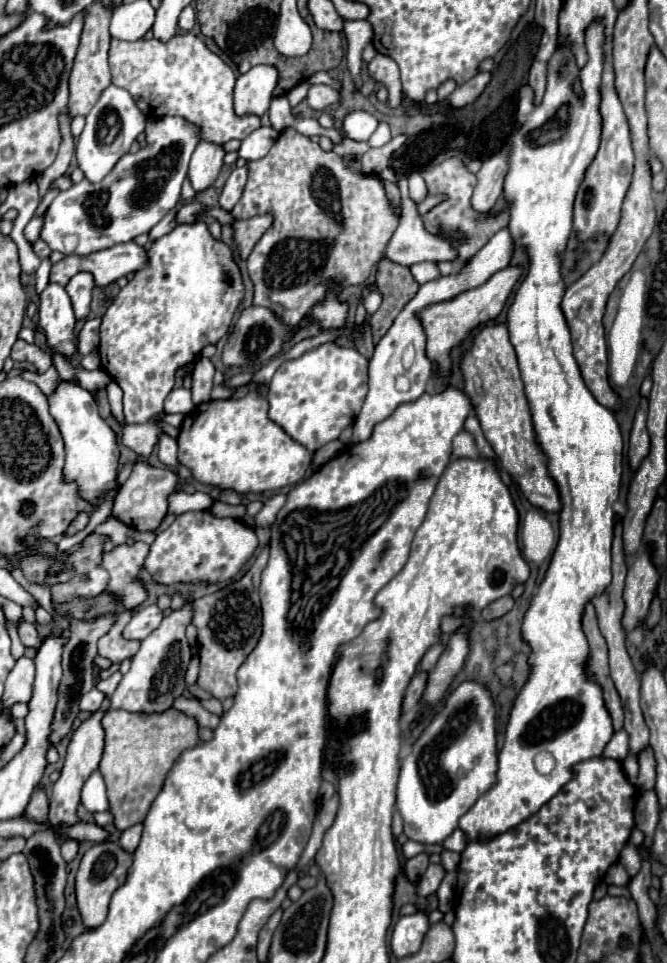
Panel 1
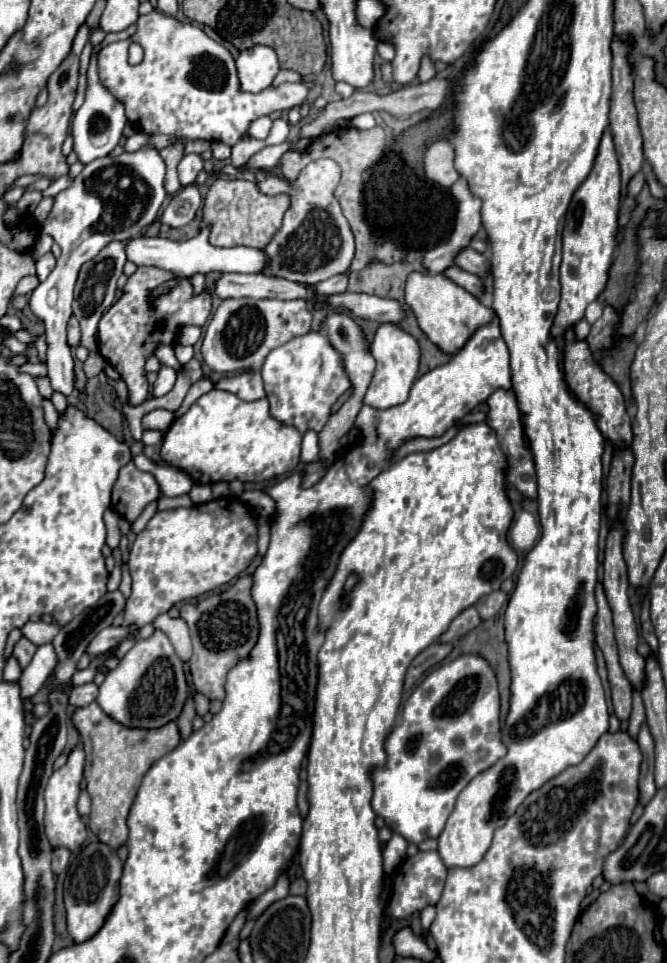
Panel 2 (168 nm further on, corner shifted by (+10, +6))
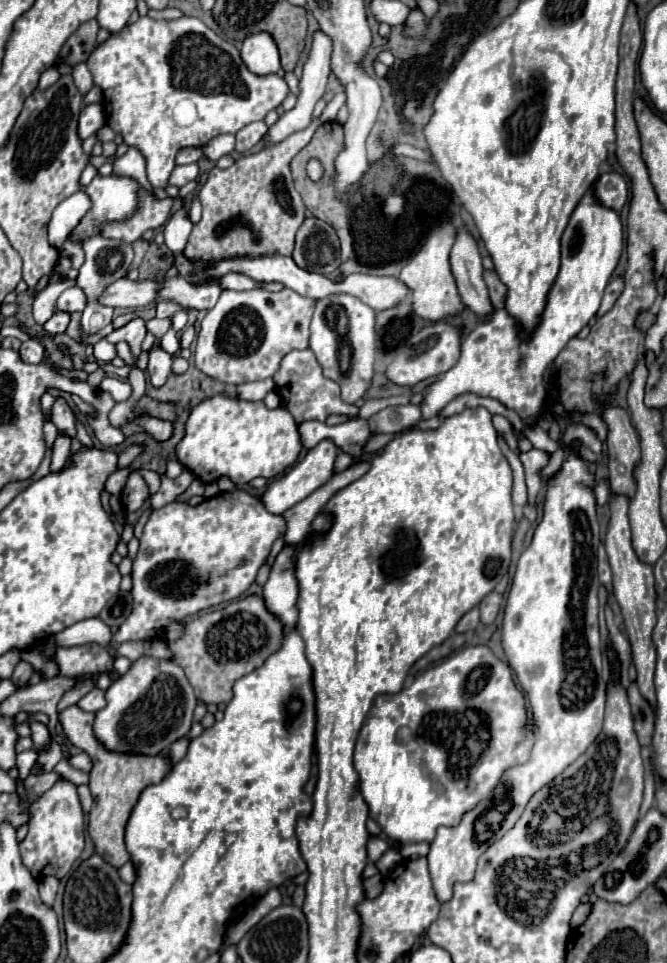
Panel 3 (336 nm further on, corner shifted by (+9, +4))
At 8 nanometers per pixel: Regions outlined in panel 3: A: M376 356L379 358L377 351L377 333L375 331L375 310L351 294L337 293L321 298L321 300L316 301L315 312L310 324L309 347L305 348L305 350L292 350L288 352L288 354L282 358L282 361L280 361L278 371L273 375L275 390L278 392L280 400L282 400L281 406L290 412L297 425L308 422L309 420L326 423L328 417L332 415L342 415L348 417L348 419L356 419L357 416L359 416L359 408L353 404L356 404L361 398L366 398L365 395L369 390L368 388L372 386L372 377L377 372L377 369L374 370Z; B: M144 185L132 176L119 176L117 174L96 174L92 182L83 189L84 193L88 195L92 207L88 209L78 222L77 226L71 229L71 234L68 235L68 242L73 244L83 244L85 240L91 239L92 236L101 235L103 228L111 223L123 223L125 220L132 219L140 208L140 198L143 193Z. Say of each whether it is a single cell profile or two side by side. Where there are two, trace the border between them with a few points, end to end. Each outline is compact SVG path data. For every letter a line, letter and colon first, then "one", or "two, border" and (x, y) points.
A: two, border (308, 347), (315, 356), (322, 372), (338, 384), (341, 398), (352, 405)
B: one

